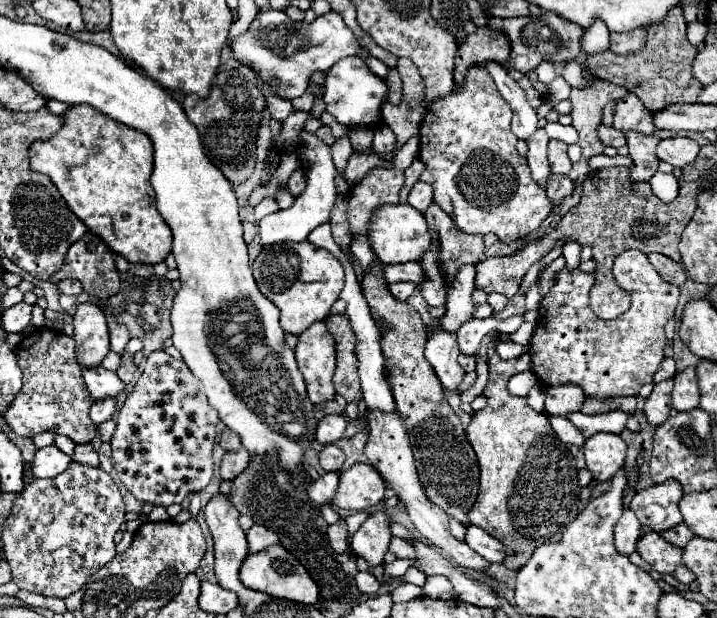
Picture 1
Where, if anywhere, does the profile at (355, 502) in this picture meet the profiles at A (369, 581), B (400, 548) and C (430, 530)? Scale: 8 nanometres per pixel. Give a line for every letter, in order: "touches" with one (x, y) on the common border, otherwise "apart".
A: apart
B: apart
C: touches (378, 472)

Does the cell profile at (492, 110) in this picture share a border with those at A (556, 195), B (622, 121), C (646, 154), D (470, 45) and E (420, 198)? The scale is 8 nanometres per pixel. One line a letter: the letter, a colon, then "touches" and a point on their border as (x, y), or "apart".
A: touches (548, 196)
B: apart
C: apart
D: touches (468, 69)
E: touches (431, 186)

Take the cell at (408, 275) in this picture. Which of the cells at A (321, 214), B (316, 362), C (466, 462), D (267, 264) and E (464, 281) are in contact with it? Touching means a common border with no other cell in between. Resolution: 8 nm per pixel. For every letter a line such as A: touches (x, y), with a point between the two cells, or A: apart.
A: apart
B: apart
C: touches (383, 277)
D: apart
E: apart

